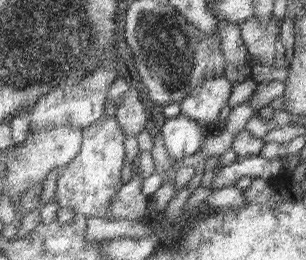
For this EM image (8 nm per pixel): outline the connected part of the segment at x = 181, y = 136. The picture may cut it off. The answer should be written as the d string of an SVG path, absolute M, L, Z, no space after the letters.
M179 115L164 122L161 135L170 156L176 161L181 161L184 157L195 157L202 148L206 131L201 123Z

